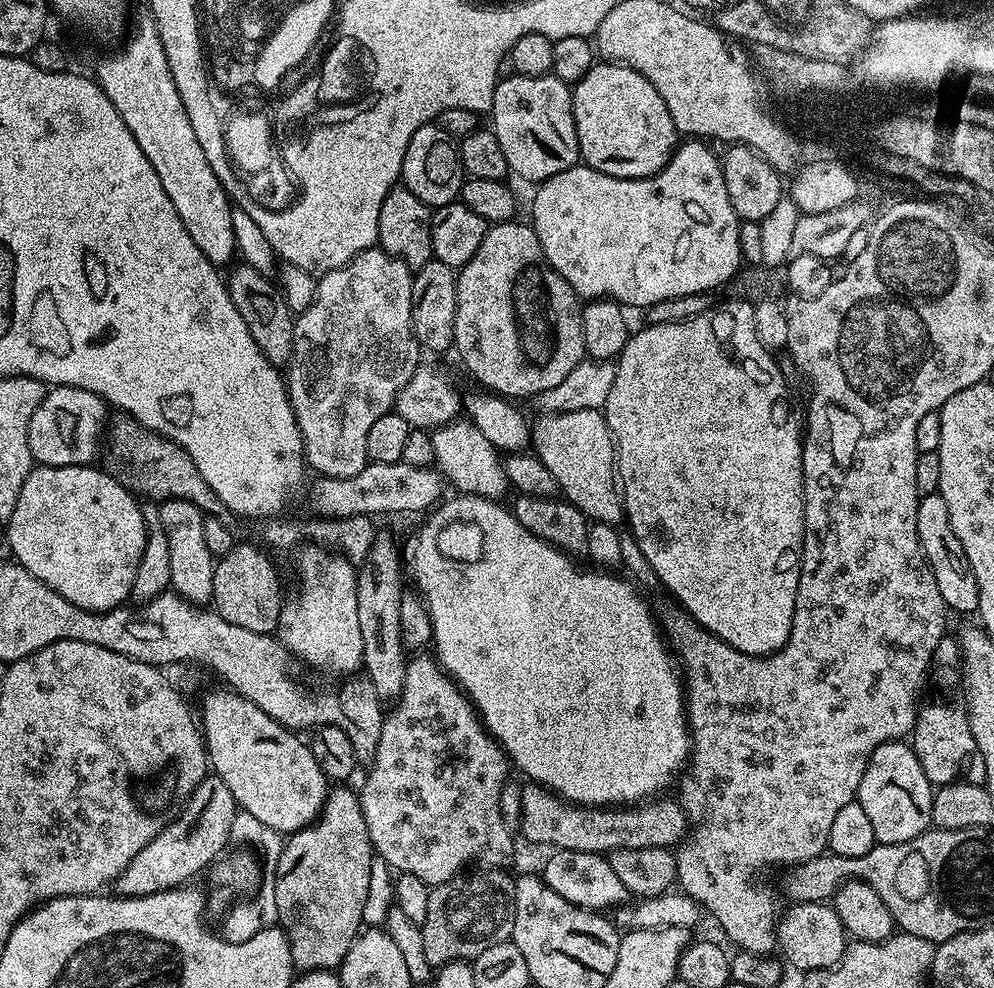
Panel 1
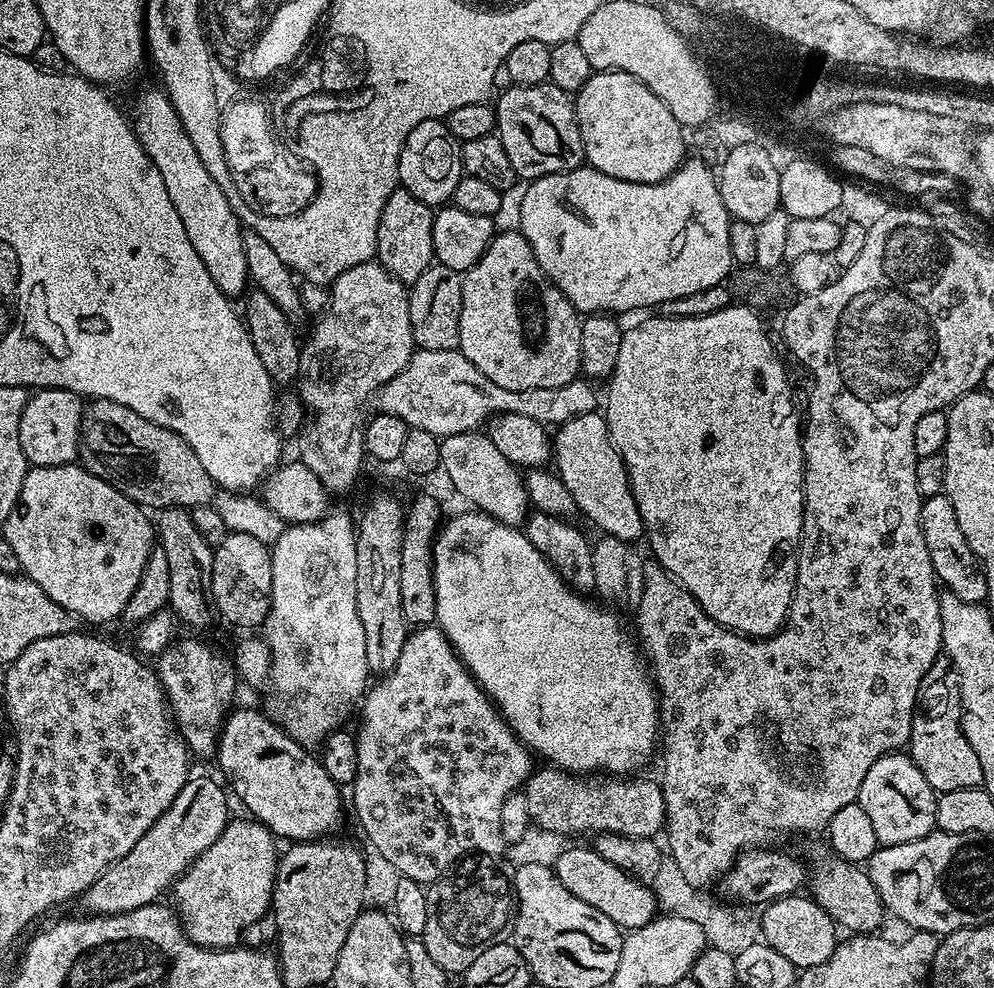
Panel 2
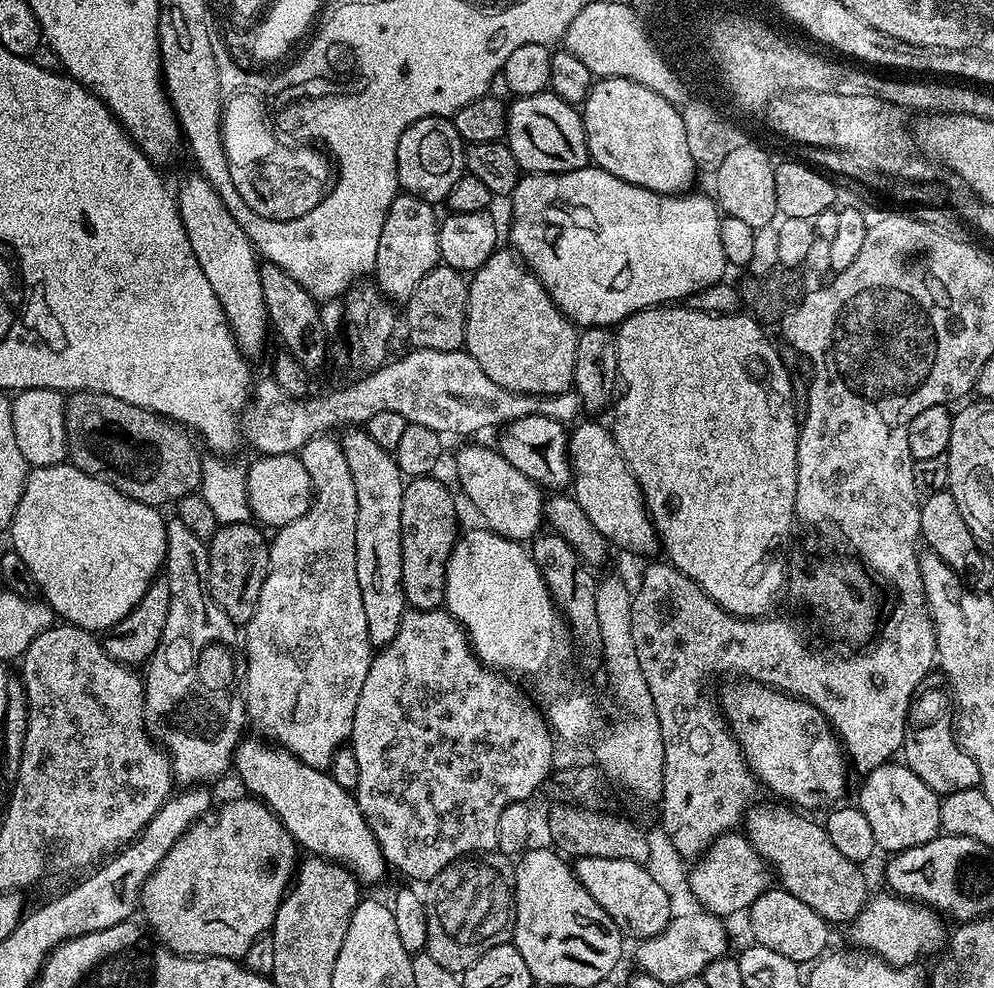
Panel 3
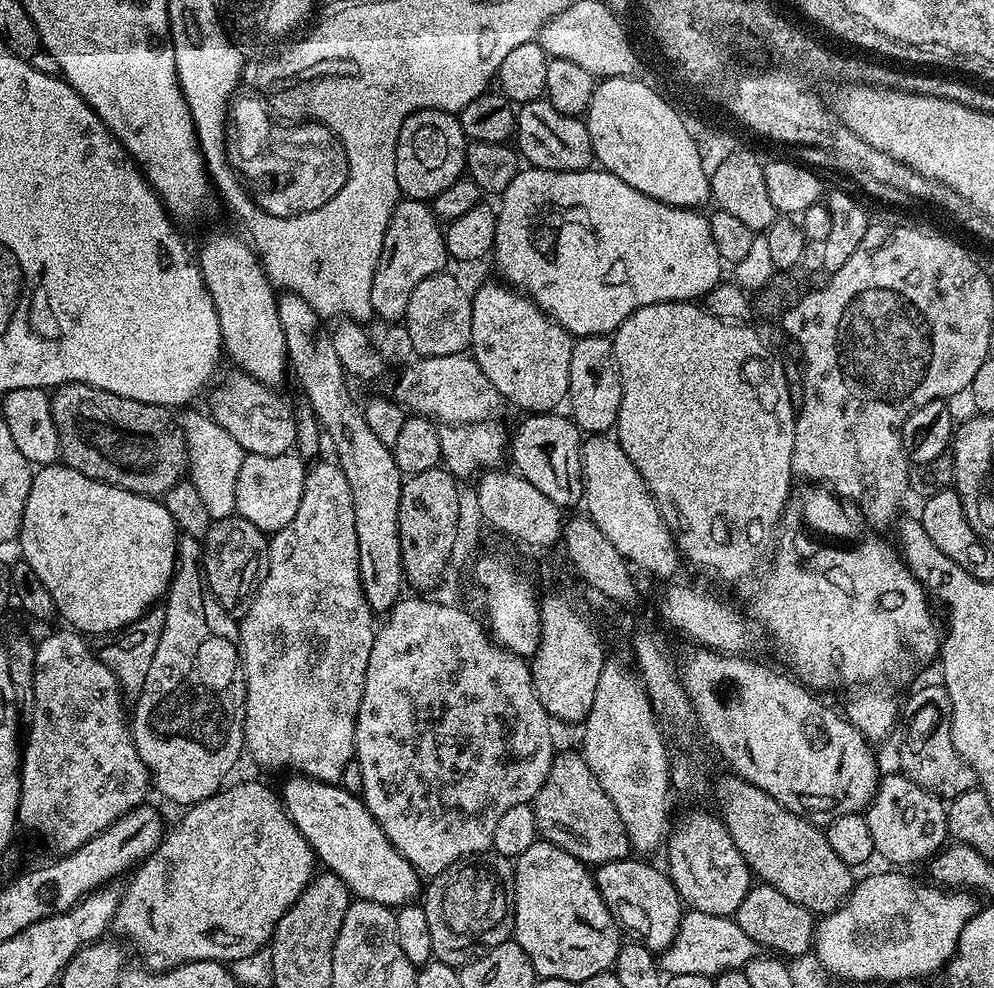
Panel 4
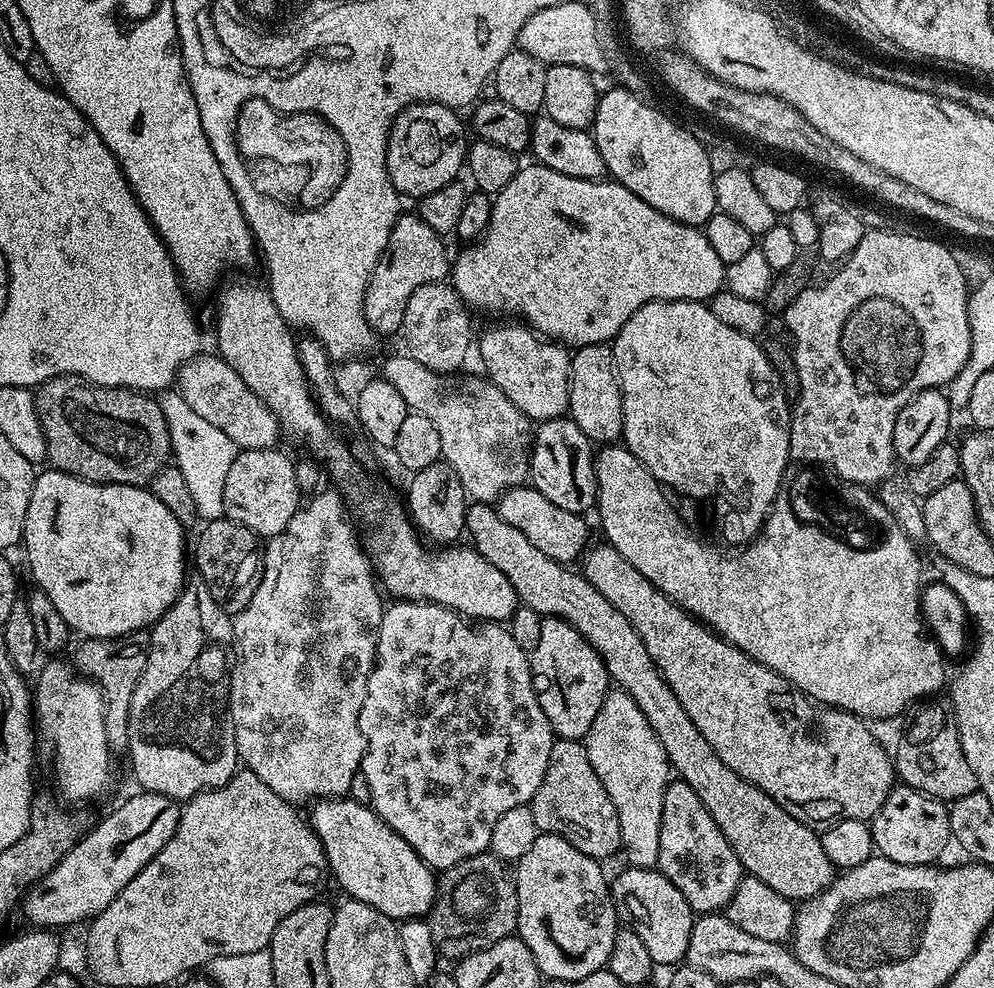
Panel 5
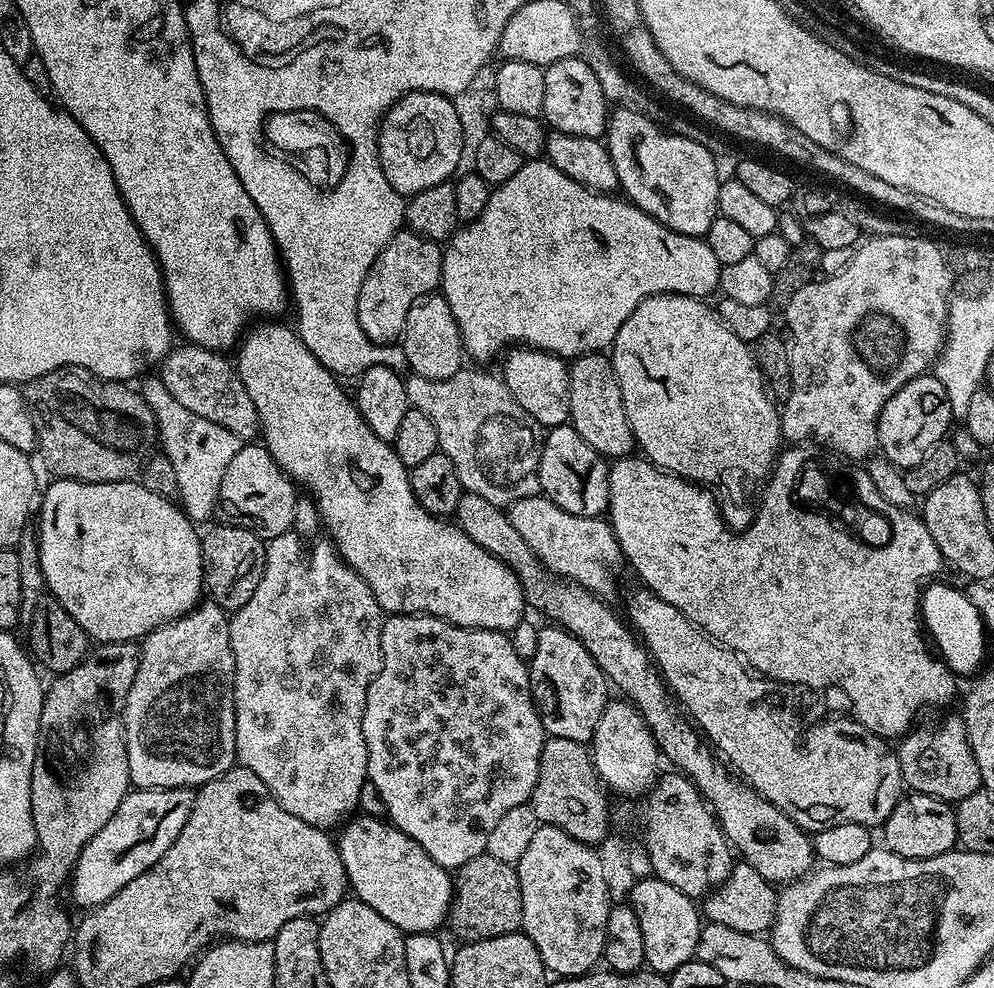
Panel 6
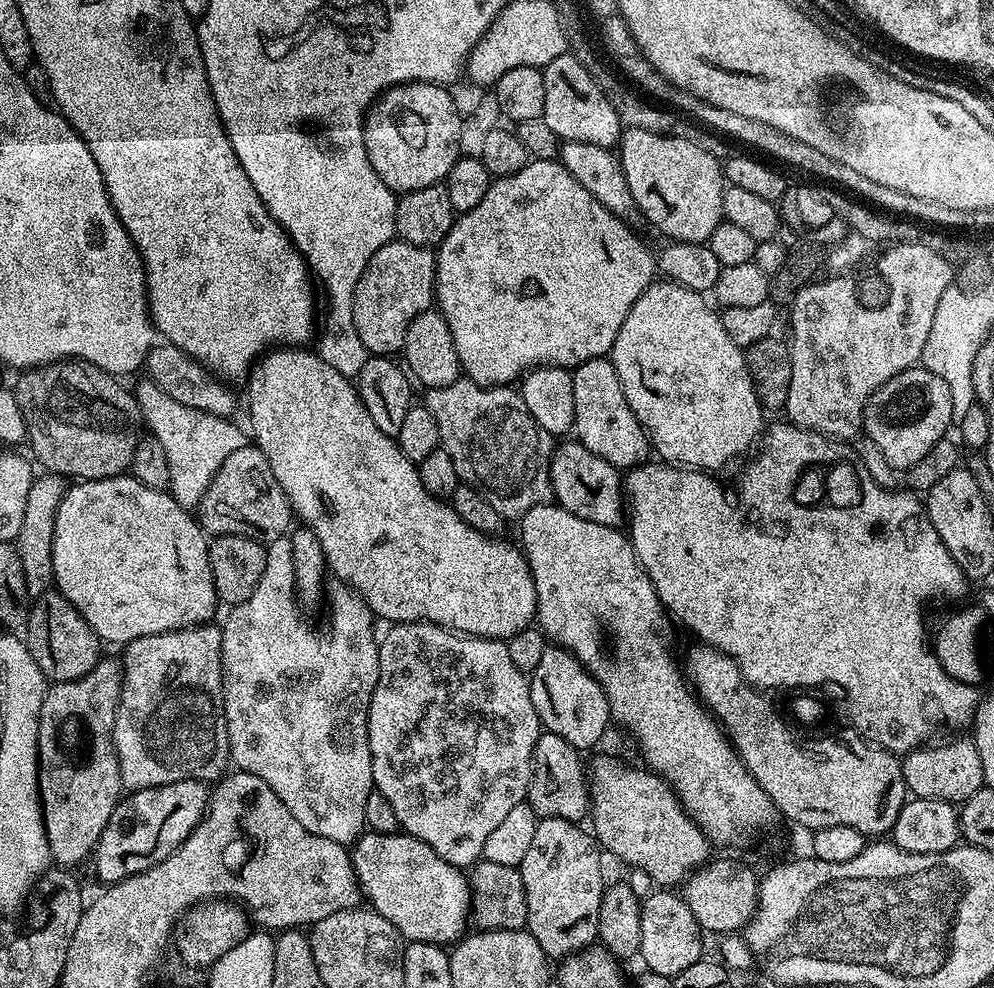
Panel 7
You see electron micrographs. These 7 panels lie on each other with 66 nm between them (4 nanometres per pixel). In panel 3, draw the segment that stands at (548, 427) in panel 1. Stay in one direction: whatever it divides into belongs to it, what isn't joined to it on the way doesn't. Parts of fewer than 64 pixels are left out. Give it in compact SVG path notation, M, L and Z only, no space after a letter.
M579 424L575 425L576 429L574 427L571 429L568 437L568 458L572 462L573 478L570 488L578 506L582 506L582 510L586 510L586 518L590 518L590 522L594 522L598 530L602 530L604 539L609 545L616 547L617 544L618 547L625 548L628 552L637 552L640 556L651 557L653 555L651 552L657 551L658 548L656 528L652 525L652 517L649 516L648 509L644 506L644 495L622 450L616 445L615 438L605 425L603 428L600 424Z

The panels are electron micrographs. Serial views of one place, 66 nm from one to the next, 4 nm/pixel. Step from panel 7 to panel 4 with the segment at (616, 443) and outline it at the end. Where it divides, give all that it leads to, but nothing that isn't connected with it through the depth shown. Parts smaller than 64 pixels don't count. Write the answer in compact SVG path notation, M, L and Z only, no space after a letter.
M582 336L572 345L570 354L570 386L568 400L572 404L571 419L584 434L608 434L615 429L622 402L620 371L614 358L612 336Z

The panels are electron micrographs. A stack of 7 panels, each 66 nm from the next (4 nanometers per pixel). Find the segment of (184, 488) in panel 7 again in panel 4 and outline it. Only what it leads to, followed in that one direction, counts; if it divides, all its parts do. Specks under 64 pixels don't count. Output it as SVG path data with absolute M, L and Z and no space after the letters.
M184 410L179 413L178 419L180 429L184 435L186 442L186 450L188 451L188 471L187 479L192 481L194 490L198 490L202 502L206 505L206 510L210 510L213 520L221 520L227 516L233 515L236 511L236 499L234 498L234 486L238 480L238 470L242 470L242 462L246 453L242 450L242 446L238 446L238 442L234 442L234 438L230 438L230 434L226 434L226 430L222 430L222 426L218 426L211 415L200 412L188 412L192 410Z

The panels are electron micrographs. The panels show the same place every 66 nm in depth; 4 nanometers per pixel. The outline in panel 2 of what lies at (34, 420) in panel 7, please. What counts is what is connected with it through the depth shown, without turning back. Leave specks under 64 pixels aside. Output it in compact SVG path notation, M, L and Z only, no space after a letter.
M92 400L80 423L79 463L90 474L114 486L145 510L187 508L212 504L218 485L206 474L198 454L174 430L146 422L130 406Z

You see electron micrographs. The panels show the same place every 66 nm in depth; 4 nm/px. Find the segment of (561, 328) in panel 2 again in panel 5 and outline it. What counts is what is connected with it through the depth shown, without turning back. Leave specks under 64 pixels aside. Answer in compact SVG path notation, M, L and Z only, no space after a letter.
M504 322L497 328L488 328L478 336L478 352L484 359L484 368L487 379L492 381L522 414L526 414L533 422L543 422L545 420L559 420L568 412L568 371L572 365L570 352L565 345L553 342L535 332L527 326L521 326L516 322Z

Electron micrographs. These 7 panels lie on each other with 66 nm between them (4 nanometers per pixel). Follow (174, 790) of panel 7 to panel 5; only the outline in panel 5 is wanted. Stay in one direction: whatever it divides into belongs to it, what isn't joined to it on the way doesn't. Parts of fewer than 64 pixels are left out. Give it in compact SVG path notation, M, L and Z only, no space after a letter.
M137 791L137 796L120 804L101 824L85 831L44 879L33 884L22 897L24 916L40 930L61 930L79 920L91 921L170 842L182 811L177 801L153 792Z

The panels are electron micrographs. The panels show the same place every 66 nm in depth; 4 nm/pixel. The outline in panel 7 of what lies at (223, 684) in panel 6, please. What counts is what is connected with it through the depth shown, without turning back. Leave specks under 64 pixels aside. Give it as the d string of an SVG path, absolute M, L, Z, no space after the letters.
M212 622L195 624L192 628L143 636L131 640L123 649L124 681L120 684L120 699L116 702L112 745L120 767L120 783L125 789L157 788L183 780L212 782L229 767L222 634L214 625Z

